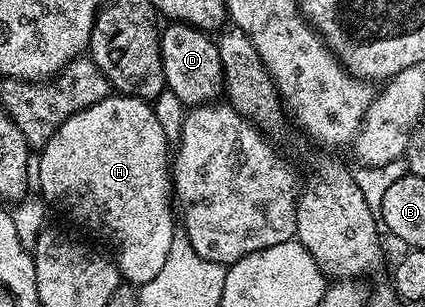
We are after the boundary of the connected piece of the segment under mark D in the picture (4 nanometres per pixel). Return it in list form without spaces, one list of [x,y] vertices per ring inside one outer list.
[[[172,22],[160,32],[159,50],[166,88],[173,91],[183,105],[194,107],[214,102],[224,92],[223,68],[218,44],[204,30]]]

